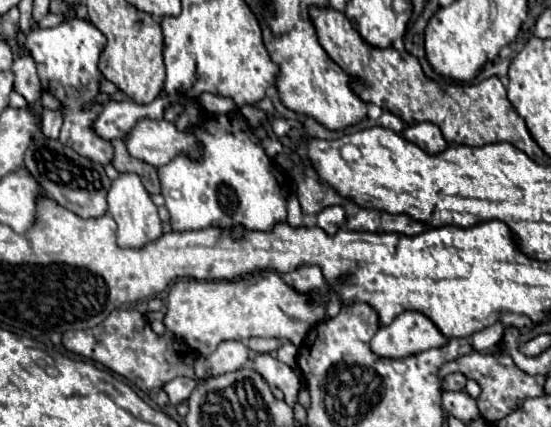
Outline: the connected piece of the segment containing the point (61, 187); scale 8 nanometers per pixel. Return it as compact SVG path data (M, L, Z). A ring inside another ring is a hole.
M41 131L35 133L35 139L25 155L25 167L45 189L47 197L55 199L61 207L73 211L83 219L103 217L107 213L107 193L111 189L111 179L105 175L103 165L83 159L71 147L61 145L55 139L47 139Z

